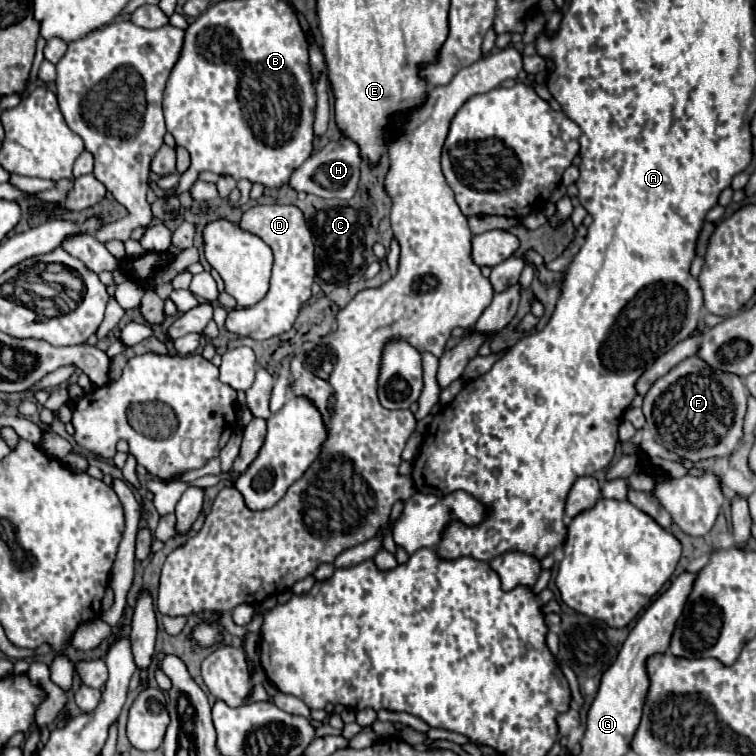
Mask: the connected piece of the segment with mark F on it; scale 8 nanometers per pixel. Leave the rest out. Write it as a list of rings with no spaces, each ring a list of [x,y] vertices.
[[[687,357],[657,379],[643,397],[645,427],[653,431],[659,445],[683,459],[705,461],[711,457],[727,457],[743,439],[747,397],[749,391],[737,375],[709,369],[705,361]]]

